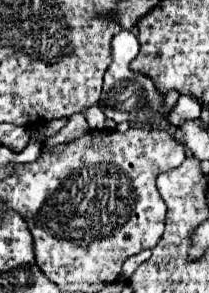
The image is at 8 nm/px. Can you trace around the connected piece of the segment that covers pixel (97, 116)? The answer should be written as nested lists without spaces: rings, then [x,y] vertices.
[[[87,106],[81,110],[81,114],[85,116],[87,124],[91,130],[103,130],[103,122],[105,122],[105,114],[101,112],[99,106]]]

